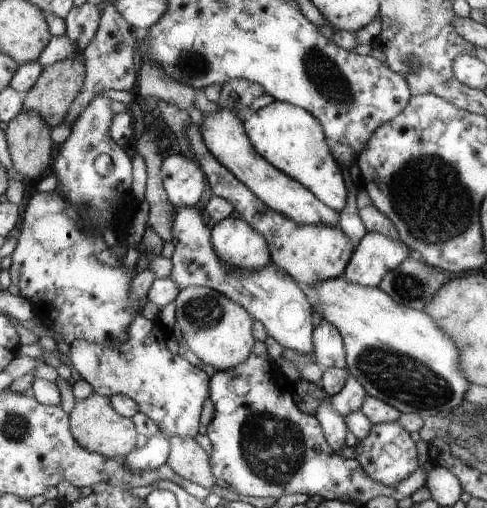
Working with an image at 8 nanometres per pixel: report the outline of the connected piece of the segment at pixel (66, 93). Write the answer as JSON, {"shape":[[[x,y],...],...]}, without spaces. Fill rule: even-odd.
{"shape":[[[79,58],[65,59],[65,61],[54,63],[53,66],[44,67],[38,81],[26,93],[25,101],[23,101],[24,109],[27,111],[38,111],[39,115],[51,127],[63,123],[70,111],[70,106],[73,105],[78,95],[82,93],[83,86],[85,85],[86,67],[83,67],[81,62]]]}

